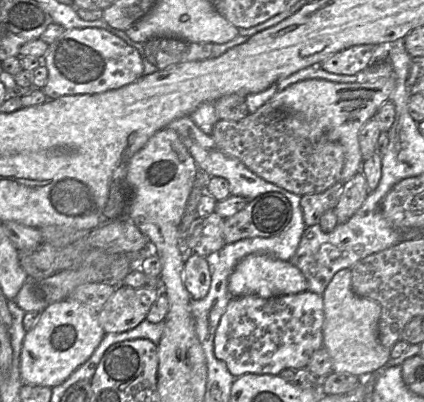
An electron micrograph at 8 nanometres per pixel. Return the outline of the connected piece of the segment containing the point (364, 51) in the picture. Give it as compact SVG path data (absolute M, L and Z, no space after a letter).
M355 45L337 52L321 63L327 72L341 75L356 75L373 63L375 45Z

